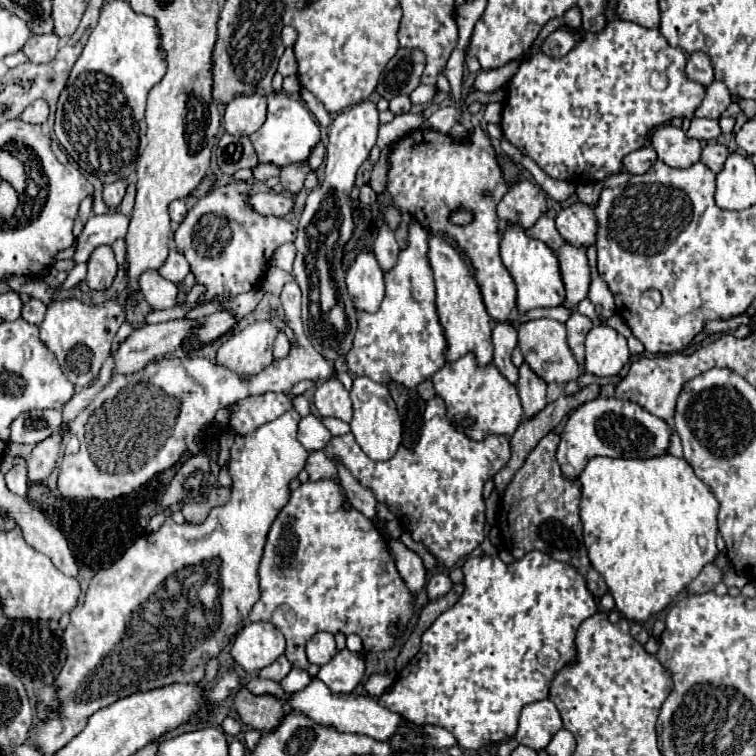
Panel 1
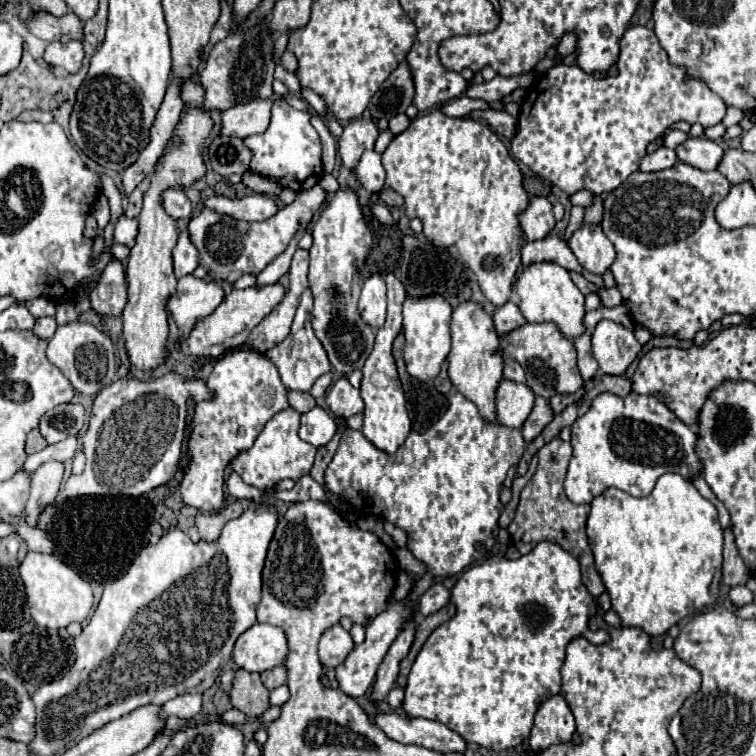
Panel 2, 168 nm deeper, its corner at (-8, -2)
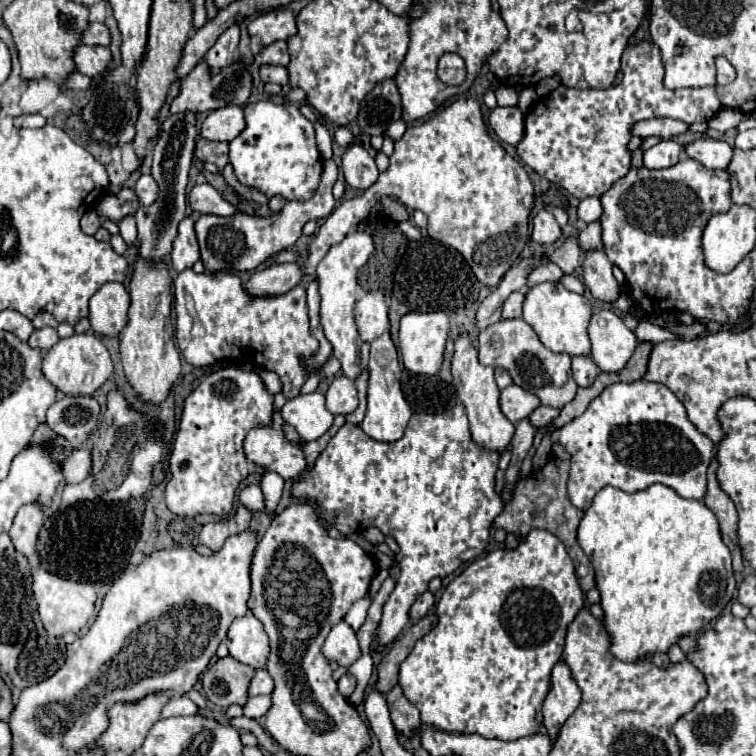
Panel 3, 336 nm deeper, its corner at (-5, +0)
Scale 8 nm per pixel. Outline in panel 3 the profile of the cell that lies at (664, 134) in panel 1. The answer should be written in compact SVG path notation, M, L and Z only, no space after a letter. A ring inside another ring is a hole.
M701 136L685 146L685 154L701 162L705 168L727 168L733 156L733 148L725 140L713 140Z

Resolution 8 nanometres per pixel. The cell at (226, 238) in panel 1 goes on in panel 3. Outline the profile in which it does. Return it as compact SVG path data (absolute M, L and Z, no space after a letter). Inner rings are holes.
M333 160L323 162L323 174L321 182L315 190L315 194L307 202L287 202L281 212L275 212L271 216L249 216L249 214L235 214L229 218L223 216L211 216L203 214L195 220L195 232L201 248L201 262L205 270L209 272L251 272L259 268L267 258L279 254L281 250L291 248L299 236L301 228L309 220L327 218L333 212L335 198L331 194L331 188L337 180L337 164Z

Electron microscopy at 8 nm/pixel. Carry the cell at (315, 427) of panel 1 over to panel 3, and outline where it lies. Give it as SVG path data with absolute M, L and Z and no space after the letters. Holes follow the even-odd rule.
M321 392L287 400L287 404L281 408L281 414L305 442L321 438L333 424L333 414L327 410L325 396Z

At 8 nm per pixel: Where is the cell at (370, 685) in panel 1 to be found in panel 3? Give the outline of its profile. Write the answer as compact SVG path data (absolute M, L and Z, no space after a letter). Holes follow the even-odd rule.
M395 686L385 698L387 698L389 710L391 710L391 720L393 720L395 728L409 736L421 724L419 710L405 698L401 686Z

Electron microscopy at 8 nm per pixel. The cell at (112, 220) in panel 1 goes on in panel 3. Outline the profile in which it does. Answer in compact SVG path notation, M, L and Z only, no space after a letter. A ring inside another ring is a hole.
M127 216L119 222L119 234L123 236L123 240L127 244L135 244L137 242L137 226L135 226L135 216Z

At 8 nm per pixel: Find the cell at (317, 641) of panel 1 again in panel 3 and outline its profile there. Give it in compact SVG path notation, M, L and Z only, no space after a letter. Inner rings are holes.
M343 620L331 628L321 650L327 660L335 660L339 666L345 666L345 668L351 666L361 656L357 636Z

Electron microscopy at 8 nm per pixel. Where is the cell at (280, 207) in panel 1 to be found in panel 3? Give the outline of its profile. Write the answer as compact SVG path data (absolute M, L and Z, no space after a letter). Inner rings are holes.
M199 184L189 194L189 206L199 214L215 214L215 216L233 216L239 210L229 204L213 186Z

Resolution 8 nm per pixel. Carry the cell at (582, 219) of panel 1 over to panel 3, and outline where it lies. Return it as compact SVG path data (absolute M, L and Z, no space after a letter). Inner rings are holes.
M603 250L583 252L583 282L601 302L613 302L619 296L619 284Z

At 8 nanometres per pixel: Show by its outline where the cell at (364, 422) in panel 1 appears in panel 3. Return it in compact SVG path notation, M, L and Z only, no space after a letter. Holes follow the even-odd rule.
M383 334L371 342L371 356L369 356L369 388L367 388L367 412L361 422L361 430L379 442L395 442L403 436L405 426L411 418L411 408L403 398L401 384L399 384L399 362L395 354L395 346L389 334Z

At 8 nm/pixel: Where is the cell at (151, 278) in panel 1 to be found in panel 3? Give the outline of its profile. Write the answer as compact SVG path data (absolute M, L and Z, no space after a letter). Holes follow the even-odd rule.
M191 268L179 272L175 284L175 312L177 312L177 344L185 360L193 366L207 366L223 358L239 362L251 362L261 368L273 370L283 382L283 394L287 398L299 396L307 370L299 364L299 356L309 356L317 350L319 342L309 334L309 318L305 304L305 288L295 286L283 296L249 298L243 290L239 276L231 272L203 272L195 274ZM187 296L191 296L199 324L205 328L205 336L193 336L193 318L187 310Z

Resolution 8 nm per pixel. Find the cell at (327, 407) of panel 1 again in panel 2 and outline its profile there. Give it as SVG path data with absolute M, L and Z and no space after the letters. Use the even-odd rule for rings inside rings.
M338 378L326 392L328 410L336 418L348 418L364 410L364 402L360 392L348 382L348 378Z

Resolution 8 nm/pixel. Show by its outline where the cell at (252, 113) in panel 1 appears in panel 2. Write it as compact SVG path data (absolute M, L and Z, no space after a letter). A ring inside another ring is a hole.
M252 100L224 110L220 134L234 138L262 134L270 124L270 108L272 108L270 100Z

